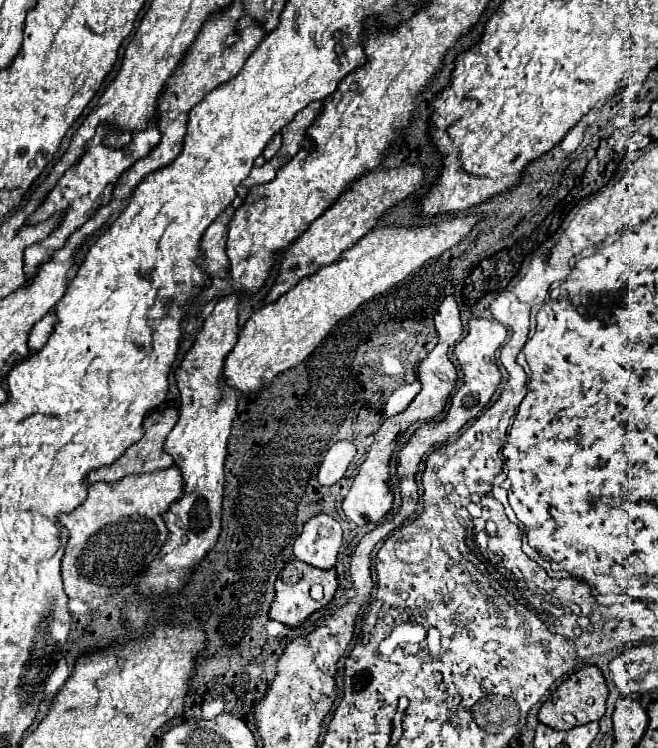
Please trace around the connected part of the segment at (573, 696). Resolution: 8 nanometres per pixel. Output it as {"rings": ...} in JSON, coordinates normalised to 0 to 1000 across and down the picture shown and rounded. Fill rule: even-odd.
{"rings":[[[897,889],[897,892],[888,892],[881,894],[878,900],[872,900],[869,905],[863,905],[839,929],[836,934],[821,945],[818,951],[818,964],[839,972],[839,975],[851,975],[851,977],[860,977],[860,975],[869,975],[875,969],[891,969],[897,964],[912,964],[918,959],[918,951],[921,951],[921,934],[924,934],[924,918],[921,918],[921,910],[912,900],[909,892]],[[860,956],[869,956],[872,964],[860,964],[857,959]]]}

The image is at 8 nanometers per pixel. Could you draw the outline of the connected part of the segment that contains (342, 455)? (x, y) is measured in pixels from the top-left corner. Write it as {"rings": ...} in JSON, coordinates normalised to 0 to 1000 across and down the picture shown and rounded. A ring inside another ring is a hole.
{"rings":[[[532,590],[508,592],[483,627],[483,643],[489,648],[508,648],[511,643],[517,643],[529,627],[532,616],[538,614],[538,608],[541,608],[538,592],[532,592]]]}

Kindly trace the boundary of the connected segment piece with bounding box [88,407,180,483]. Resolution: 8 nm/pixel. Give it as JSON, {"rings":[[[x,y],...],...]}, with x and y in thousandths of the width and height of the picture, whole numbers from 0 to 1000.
{"rings":[[[252,544],[252,547],[243,547],[243,549],[228,552],[228,555],[222,557],[222,563],[219,563],[219,584],[216,584],[210,592],[198,595],[198,598],[188,603],[188,608],[185,608],[182,614],[176,614],[170,622],[152,624],[152,627],[140,630],[140,632],[134,635],[134,643],[137,643],[137,646],[143,646],[143,643],[164,643],[164,646],[170,646],[170,643],[179,643],[179,640],[185,640],[185,638],[191,638],[191,635],[234,632],[234,630],[261,624],[264,614],[249,603],[249,590],[252,590],[255,579],[261,576],[261,571],[267,568],[271,555],[274,555],[274,549],[271,549],[267,544]]]}

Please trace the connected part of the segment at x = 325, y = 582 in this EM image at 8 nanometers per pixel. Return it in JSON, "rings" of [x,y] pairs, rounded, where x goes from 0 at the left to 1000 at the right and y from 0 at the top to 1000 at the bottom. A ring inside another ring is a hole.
{"rings":[[[444,750],[422,769],[422,777],[419,777],[419,801],[416,801],[413,814],[410,814],[410,828],[426,830],[429,836],[438,836],[438,838],[456,838],[477,817],[495,811],[505,803],[511,787],[514,787],[514,769],[511,769],[508,761],[486,763],[480,758],[468,758],[459,750]],[[477,779],[486,779],[492,785],[492,801],[486,806],[480,806],[480,803],[471,801],[471,785]]]}

